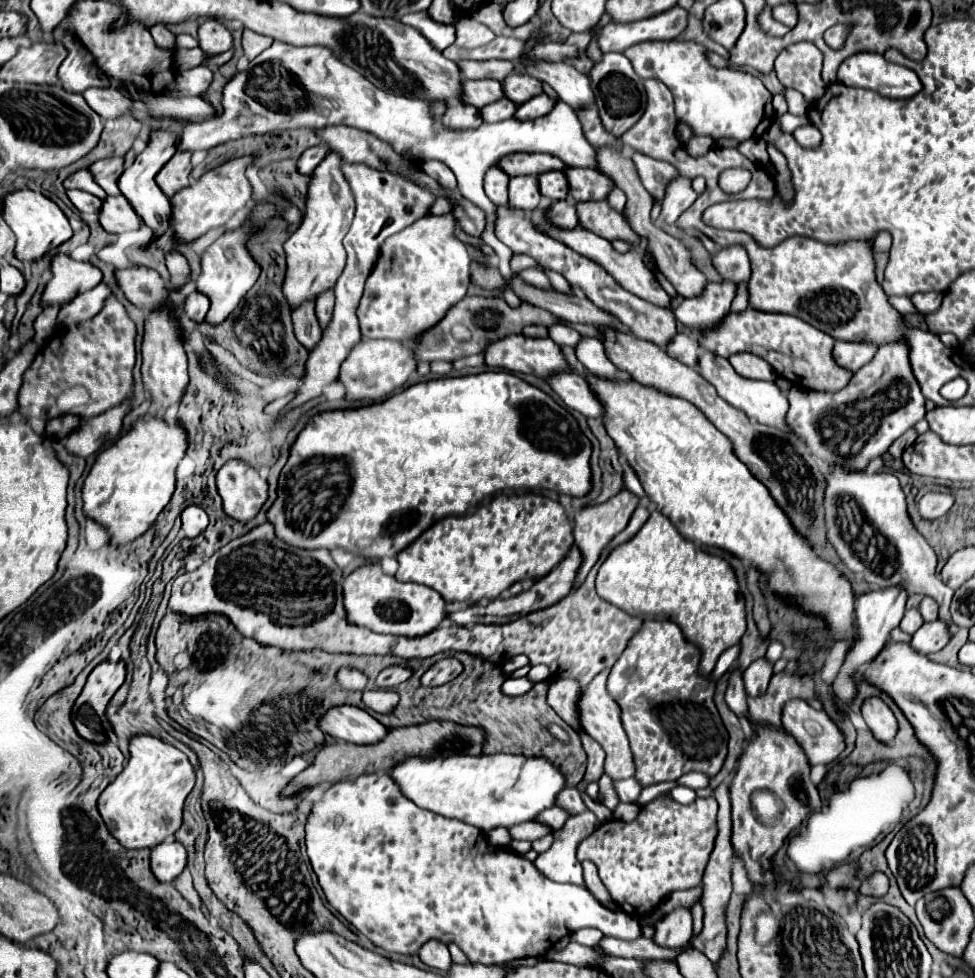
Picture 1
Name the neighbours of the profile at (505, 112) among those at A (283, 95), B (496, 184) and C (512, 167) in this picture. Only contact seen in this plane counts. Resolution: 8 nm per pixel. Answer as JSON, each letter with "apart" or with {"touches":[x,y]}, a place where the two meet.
{"A":{"touches":[498,120]},"B":"apart","C":"apart"}

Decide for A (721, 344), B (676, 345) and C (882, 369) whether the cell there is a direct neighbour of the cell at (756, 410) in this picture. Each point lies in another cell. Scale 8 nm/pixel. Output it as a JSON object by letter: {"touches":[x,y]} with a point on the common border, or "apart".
{"A":{"touches":[714,353]},"B":{"touches":[698,359]},"C":{"touches":[787,413]}}

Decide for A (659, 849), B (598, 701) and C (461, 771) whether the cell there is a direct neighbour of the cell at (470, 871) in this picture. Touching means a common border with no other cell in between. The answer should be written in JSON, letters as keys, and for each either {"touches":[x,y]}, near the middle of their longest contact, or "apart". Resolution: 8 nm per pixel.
{"A":{"touches":[628,913]},"B":"apart","C":{"touches":[432,811]}}

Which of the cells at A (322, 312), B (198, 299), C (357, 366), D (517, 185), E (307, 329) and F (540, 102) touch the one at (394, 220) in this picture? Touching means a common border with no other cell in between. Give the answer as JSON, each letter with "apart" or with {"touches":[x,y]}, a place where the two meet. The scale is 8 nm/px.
{"A":{"touches":[333,309]},"B":"apart","C":{"touches":[341,364]},"D":"apart","E":{"touches":[318,341]},"F":"apart"}

